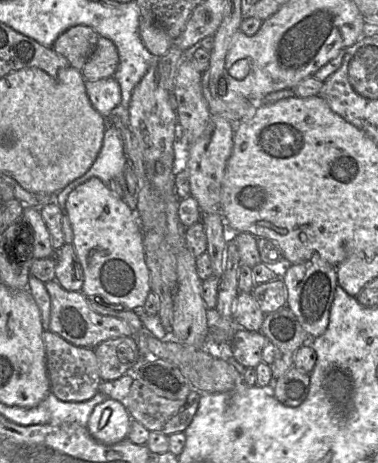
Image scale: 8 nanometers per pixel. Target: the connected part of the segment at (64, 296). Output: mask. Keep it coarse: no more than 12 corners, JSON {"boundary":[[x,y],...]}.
{"boundary":[[45,282],[49,330],[94,349],[133,336],[124,320],[95,312],[91,298]]}

